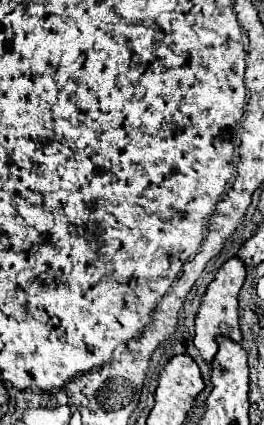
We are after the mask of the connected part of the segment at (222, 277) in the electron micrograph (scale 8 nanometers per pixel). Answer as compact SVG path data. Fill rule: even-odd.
M231 257L217 271L215 279L207 287L207 293L203 295L203 303L199 307L197 321L195 321L195 347L199 349L201 357L207 363L211 363L213 357L215 357L215 353L217 353L217 343L215 343L217 335L227 335L227 337L231 337L237 343L241 341L239 315L237 315L237 297L239 297L239 291L241 291L243 283L245 283L245 275L247 275L245 263L239 257Z

